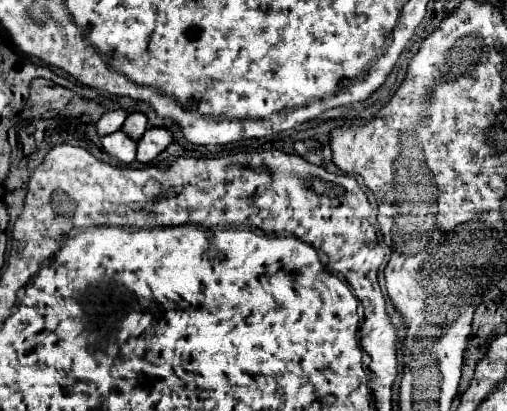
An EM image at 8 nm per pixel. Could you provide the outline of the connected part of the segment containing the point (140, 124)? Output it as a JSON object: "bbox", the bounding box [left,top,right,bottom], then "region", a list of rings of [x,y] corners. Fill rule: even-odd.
{"bbox":[122,111,148,141],"region":[[[140,111],[130,113],[128,119],[126,119],[124,125],[122,125],[122,131],[124,131],[130,139],[136,139],[136,141],[144,135],[146,129],[148,129],[148,119],[146,119],[146,115],[140,113]]]}

